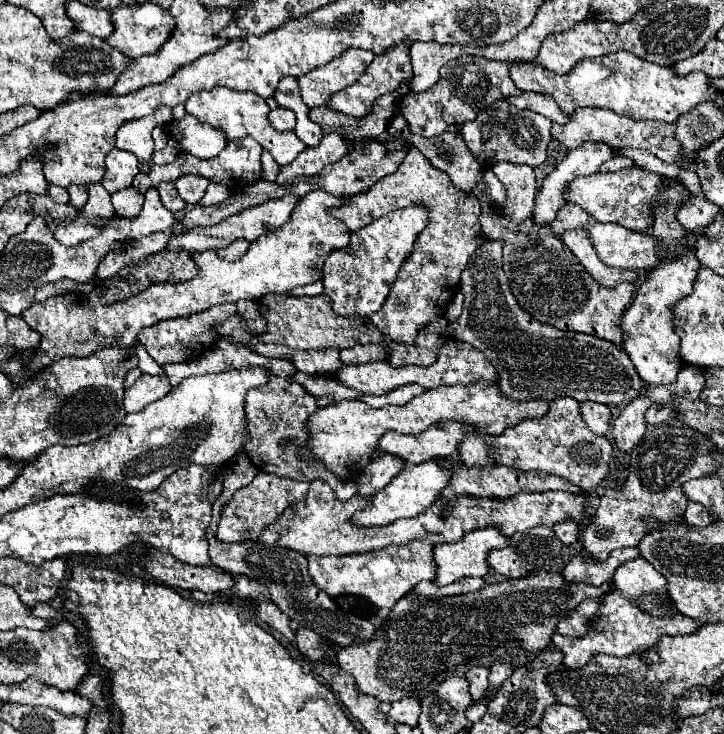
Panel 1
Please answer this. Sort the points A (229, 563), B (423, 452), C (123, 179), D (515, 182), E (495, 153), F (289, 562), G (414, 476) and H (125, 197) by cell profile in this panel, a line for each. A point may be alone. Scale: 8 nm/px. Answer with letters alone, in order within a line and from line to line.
A F
B
C
D
E
G
H

